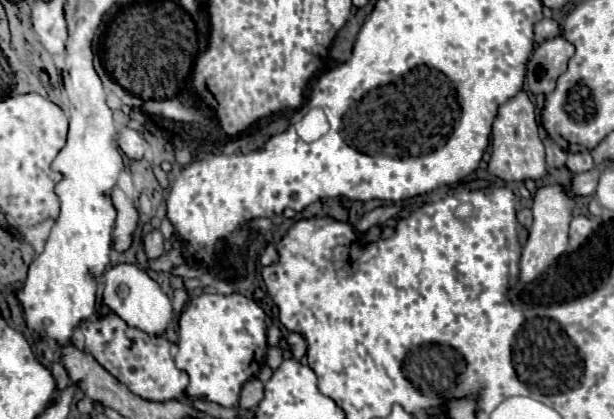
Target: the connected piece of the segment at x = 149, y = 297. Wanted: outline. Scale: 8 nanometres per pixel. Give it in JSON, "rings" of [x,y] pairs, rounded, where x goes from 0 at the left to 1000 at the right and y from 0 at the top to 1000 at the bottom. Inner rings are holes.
{"rings":[[[191,630],[168,649],[168,721],[181,735],[184,749],[200,759],[213,783],[226,783],[246,802],[265,802],[279,759],[282,735],[272,702],[259,678],[223,630]]]}

